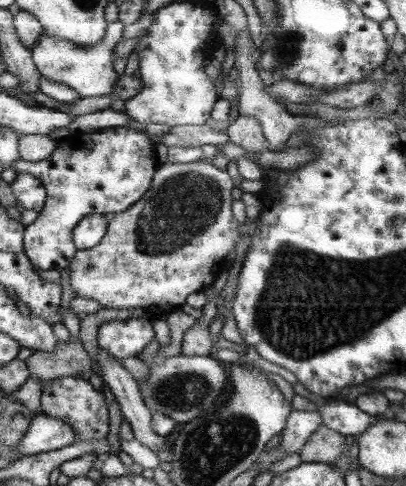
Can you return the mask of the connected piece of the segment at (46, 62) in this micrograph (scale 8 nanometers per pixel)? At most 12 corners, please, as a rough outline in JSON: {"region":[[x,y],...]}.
{"region":[[122,21],[81,48],[44,33],[31,50],[40,77],[80,97],[109,95],[120,74]]}

